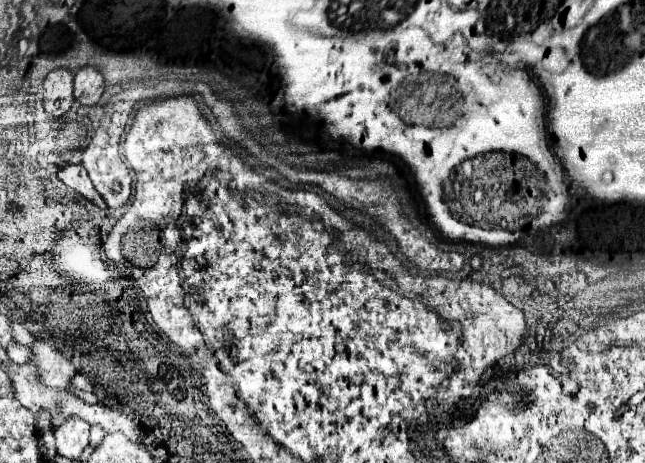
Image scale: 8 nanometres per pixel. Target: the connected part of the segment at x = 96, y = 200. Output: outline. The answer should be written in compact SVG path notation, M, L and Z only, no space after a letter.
M74 163L64 165L62 169L58 169L58 177L60 177L68 187L72 187L72 189L78 191L80 195L84 195L88 201L92 201L94 205L106 207L104 199L96 193L96 189L94 189L94 185L92 185L92 181L90 181L90 177L88 177L88 171L86 171L80 163L78 163L78 165L74 165Z

